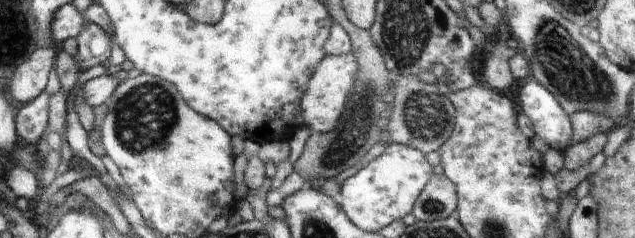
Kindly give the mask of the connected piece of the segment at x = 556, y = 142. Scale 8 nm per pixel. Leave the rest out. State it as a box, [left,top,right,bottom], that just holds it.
[516,78,573,149]

